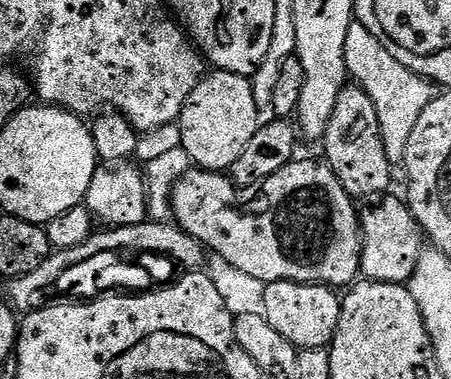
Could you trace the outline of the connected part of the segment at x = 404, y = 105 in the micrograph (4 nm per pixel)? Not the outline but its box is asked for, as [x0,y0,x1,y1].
[344,22,434,162]

